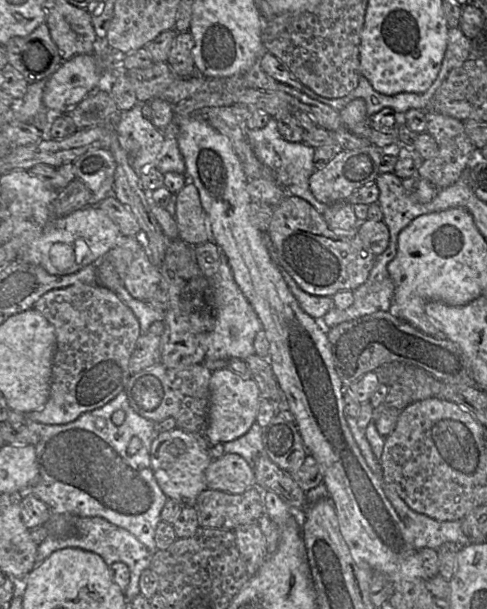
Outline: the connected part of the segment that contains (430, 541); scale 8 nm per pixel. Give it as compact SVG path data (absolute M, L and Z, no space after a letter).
M382 481L386 497L405 524L414 547L437 550L446 542L456 543L460 547L471 544L462 530L461 520L439 521L412 510L390 484Z

